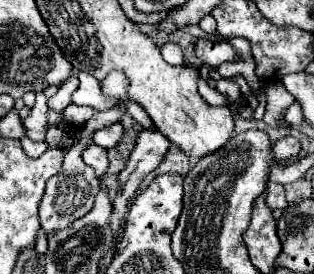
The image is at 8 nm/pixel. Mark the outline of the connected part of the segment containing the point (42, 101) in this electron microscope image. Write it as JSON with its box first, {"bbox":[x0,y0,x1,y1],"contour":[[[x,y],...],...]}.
{"bbox":[23,94,49,142],"contour":[[[37,94],[37,102],[31,108],[31,114],[23,120],[23,124],[27,128],[27,138],[29,140],[33,140],[33,142],[43,142],[45,140],[45,132],[49,128],[45,94]]]}

